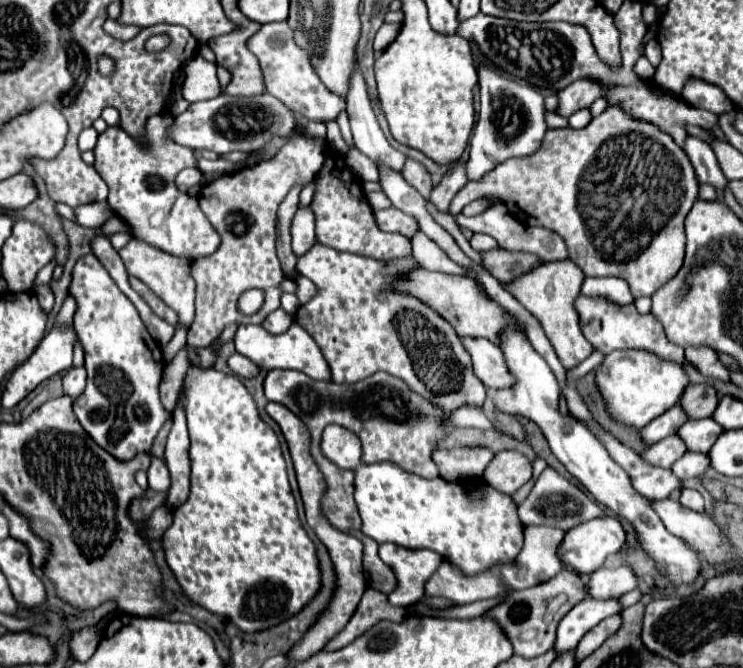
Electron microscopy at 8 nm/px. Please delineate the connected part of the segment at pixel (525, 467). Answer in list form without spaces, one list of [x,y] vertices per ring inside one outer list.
[[[509,450],[493,456],[485,468],[483,480],[499,492],[515,494],[532,476],[533,467],[529,460],[523,454]]]

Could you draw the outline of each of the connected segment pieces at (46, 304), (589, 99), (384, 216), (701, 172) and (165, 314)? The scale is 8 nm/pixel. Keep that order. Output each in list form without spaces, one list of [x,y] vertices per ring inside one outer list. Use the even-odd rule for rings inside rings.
[[[45,284],[45,286],[39,286],[39,288],[35,290],[35,296],[37,296],[37,300],[39,300],[41,310],[49,312],[49,310],[53,308],[53,292],[51,292],[51,288],[49,288],[47,284]]]
[[[579,80],[567,86],[563,92],[557,94],[557,114],[563,118],[569,118],[573,112],[581,108],[589,108],[597,98],[603,96],[603,88],[599,84],[591,84],[591,80]]]
[[[389,208],[389,210],[377,210],[375,212],[375,220],[379,224],[379,228],[383,232],[399,232],[403,236],[413,236],[415,230],[419,228],[415,224],[415,220],[403,212],[399,212],[397,208]]]
[[[691,136],[691,140],[687,140],[687,144],[685,144],[685,152],[687,152],[687,156],[695,168],[697,180],[713,184],[717,188],[717,194],[719,194],[717,200],[721,200],[725,186],[727,186],[727,178],[723,176],[723,172],[717,164],[717,156],[715,156],[713,148],[709,144],[701,142],[699,138]]]
[[[129,278],[129,284],[131,284],[131,288],[151,306],[151,310],[153,310],[159,318],[163,318],[167,324],[177,324],[175,312],[171,312],[171,308],[167,308],[167,306],[163,304],[163,300],[159,300],[159,298],[155,296],[155,292],[151,292],[139,278]]]

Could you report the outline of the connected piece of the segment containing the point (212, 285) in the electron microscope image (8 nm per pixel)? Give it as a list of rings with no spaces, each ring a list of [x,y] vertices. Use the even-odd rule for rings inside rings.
[[[305,122],[303,128],[307,128],[307,136],[283,146],[275,160],[233,172],[201,188],[199,206],[221,236],[221,244],[213,254],[191,264],[191,274],[197,282],[197,314],[187,332],[187,344],[191,348],[207,348],[229,324],[263,324],[279,308],[279,284],[285,274],[275,248],[275,212],[295,184],[305,186],[315,178],[315,172],[323,166],[321,152],[327,146],[323,122]],[[251,288],[265,290],[265,304],[257,314],[245,318],[237,312],[237,298]]]

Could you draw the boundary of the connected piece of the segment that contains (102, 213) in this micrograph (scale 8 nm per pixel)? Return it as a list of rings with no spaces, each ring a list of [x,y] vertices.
[[[93,202],[93,204],[81,204],[73,208],[75,212],[75,224],[85,228],[99,228],[113,212],[107,202]]]

